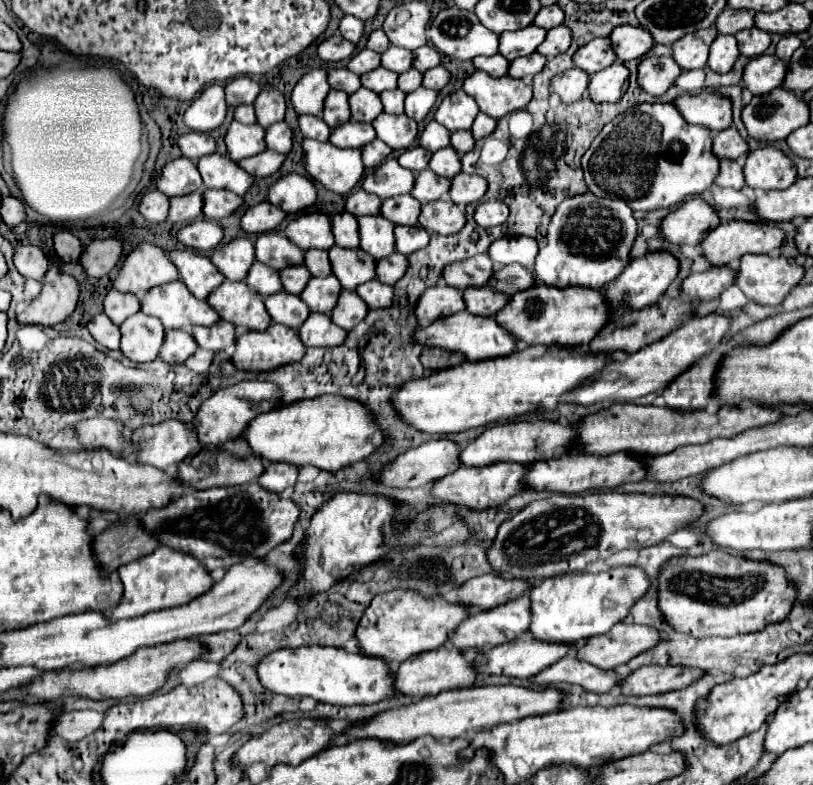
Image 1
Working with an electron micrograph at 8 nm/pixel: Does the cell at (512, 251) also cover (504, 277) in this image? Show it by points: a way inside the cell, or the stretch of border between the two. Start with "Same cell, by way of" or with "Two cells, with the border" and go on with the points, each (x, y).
Two cells, with the border (495, 267), (502, 267), (502, 265), (517, 263), (527, 268), (527, 270), (532, 271)

